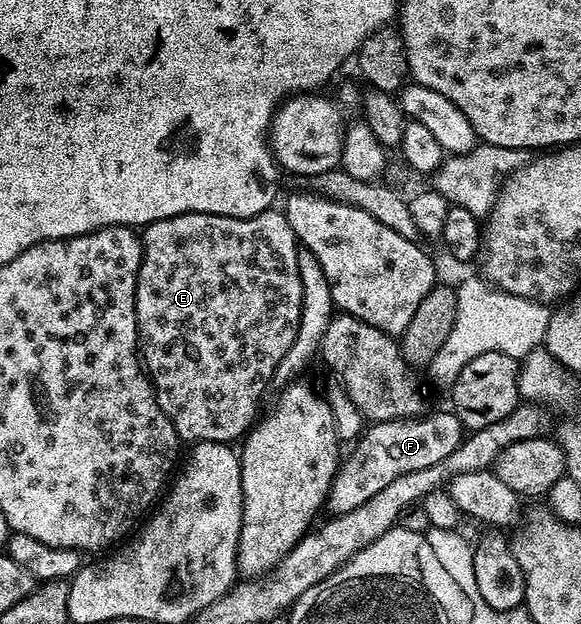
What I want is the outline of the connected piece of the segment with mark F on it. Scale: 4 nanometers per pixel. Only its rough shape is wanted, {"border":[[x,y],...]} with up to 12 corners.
{"border":[[453,411],[370,424],[340,464],[341,516],[465,438]]}

